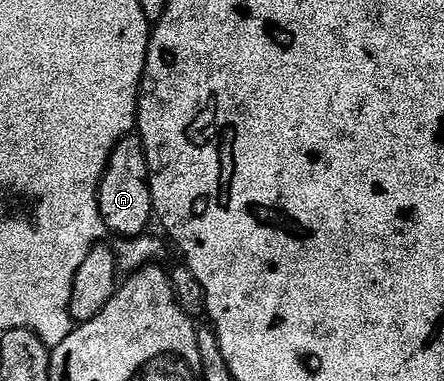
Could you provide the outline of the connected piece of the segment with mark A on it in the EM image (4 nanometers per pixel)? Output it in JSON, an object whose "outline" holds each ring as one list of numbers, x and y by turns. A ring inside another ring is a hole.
{"outline":[[137,133,130,134,120,140,120,144,116,144,106,165,102,183,98,185,98,207,107,231,111,235,119,234,119,239,129,240,149,231,146,229,150,226,150,218,152,222,155,217,154,201,150,195,150,169,146,149]]}

